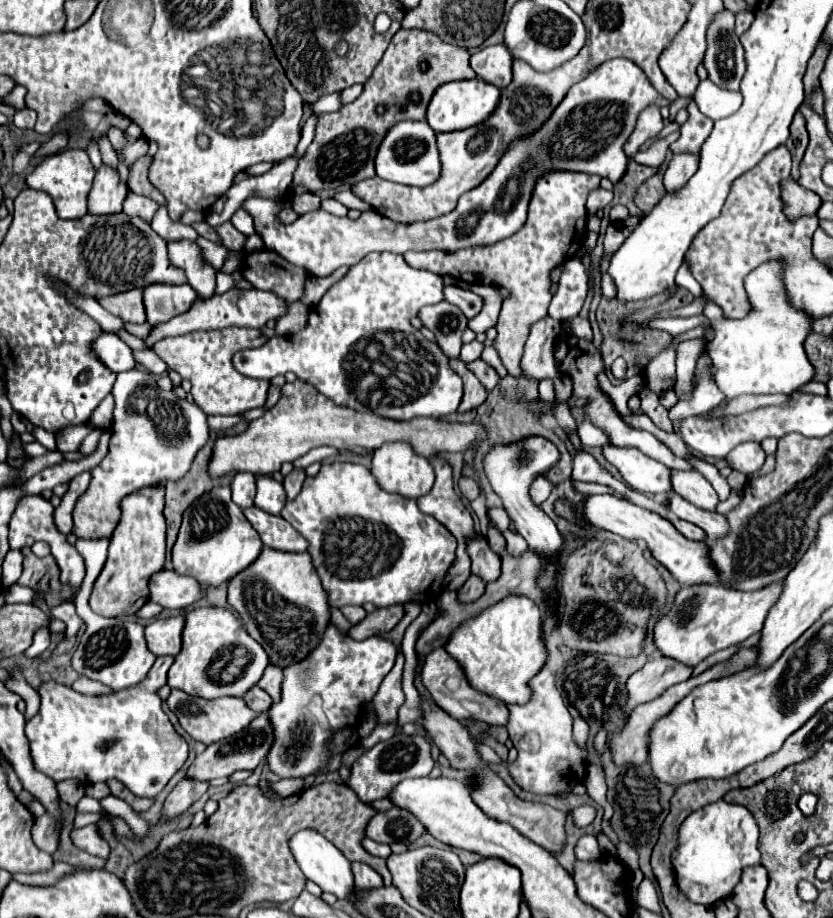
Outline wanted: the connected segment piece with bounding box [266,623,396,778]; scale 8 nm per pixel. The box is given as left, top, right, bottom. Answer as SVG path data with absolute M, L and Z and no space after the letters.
M328 624L316 652L308 660L284 668L282 700L270 708L270 722L274 726L274 744L266 756L270 770L282 778L302 778L322 768L330 758L326 740L334 730L358 724L360 706L376 694L394 660L396 646L392 642L378 636L356 642Z

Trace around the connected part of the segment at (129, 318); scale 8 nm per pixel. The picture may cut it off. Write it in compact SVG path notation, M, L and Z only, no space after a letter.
M138 288L116 294L116 296L102 298L100 304L102 304L102 308L106 308L114 316L122 318L124 322L134 322L134 324L144 324L146 322L144 298L142 298L142 290L138 290Z

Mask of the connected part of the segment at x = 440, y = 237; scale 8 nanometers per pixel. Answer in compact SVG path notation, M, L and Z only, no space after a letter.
M614 58L600 64L594 72L590 72L590 76L570 88L552 118L534 136L512 142L512 148L508 148L494 172L480 186L462 194L458 206L450 214L428 222L396 224L394 220L380 216L376 210L362 212L358 220L338 218L324 210L314 210L300 216L292 224L280 224L276 220L278 202L274 200L248 198L244 208L254 216L256 232L262 234L266 248L304 268L310 276L330 276L342 266L358 264L370 252L456 252L496 244L524 226L528 200L540 172L556 168L598 174L610 178L614 184L622 180L628 168L624 144L634 132L640 112L650 104L662 106L662 102L664 98L634 62Z

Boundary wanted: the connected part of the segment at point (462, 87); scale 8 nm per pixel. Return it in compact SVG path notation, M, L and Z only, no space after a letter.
M482 78L450 82L450 84L446 82L434 92L432 102L428 106L426 122L434 128L434 132L452 132L452 130L472 128L472 126L488 120L488 116L492 116L498 100L500 100L500 90L496 86L484 82Z

